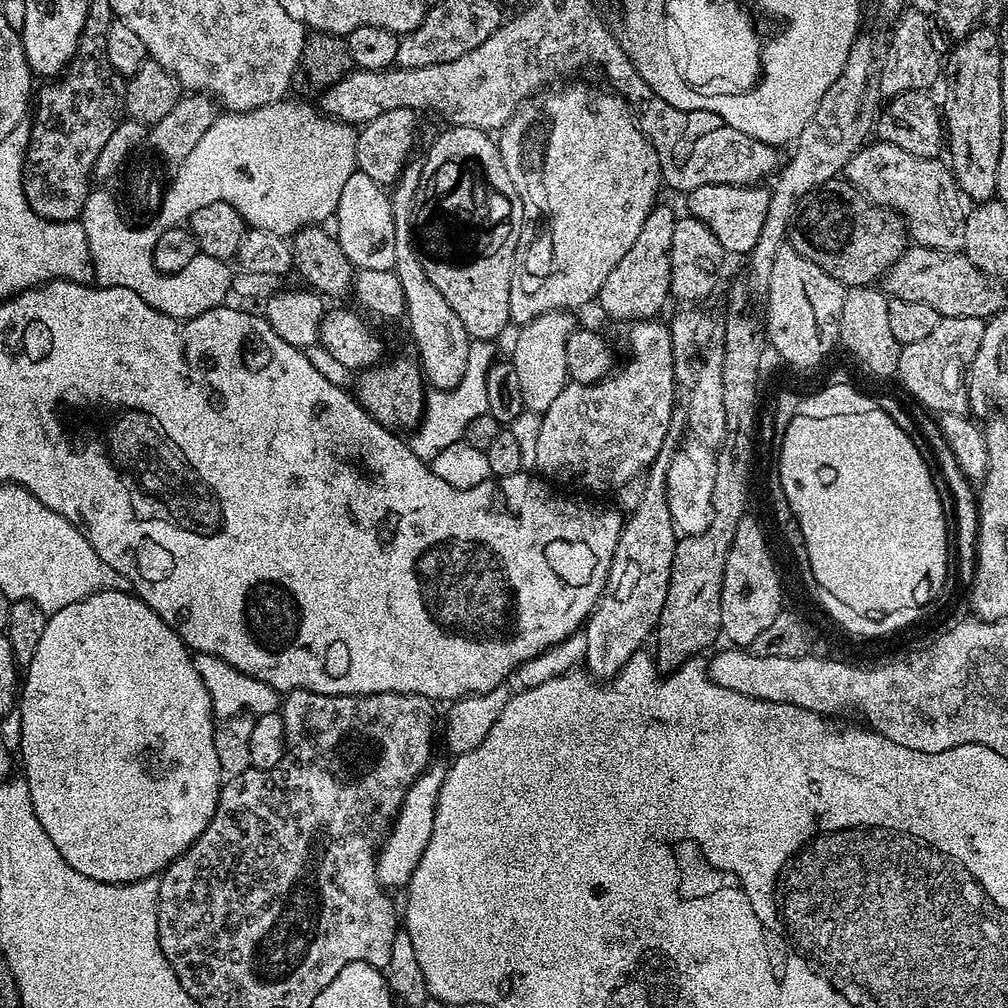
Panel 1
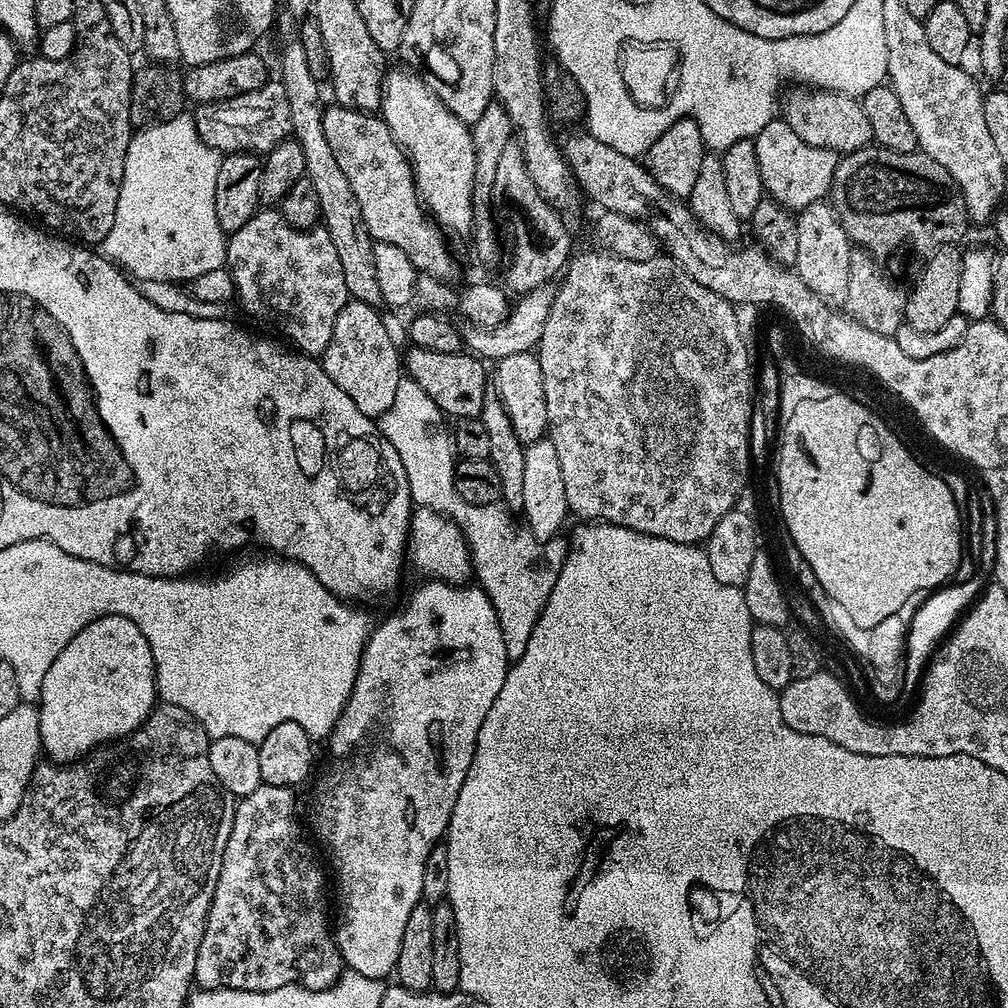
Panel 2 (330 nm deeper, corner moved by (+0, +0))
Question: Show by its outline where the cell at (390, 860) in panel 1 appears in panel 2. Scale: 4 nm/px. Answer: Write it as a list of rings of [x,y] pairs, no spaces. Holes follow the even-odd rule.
[[[429,579],[408,601],[401,612],[388,616],[373,627],[360,663],[360,673],[354,682],[354,690],[332,728],[332,734],[326,747],[332,751],[336,761],[328,768],[328,773],[321,778],[320,797],[316,800],[316,832],[328,851],[328,860],[336,871],[336,884],[340,887],[340,921],[335,921],[334,935],[340,947],[340,957],[351,971],[362,974],[374,982],[380,982],[383,976],[391,977],[395,973],[398,962],[398,950],[401,949],[402,934],[405,933],[406,922],[410,912],[422,900],[422,866],[426,866],[426,858],[430,858],[430,850],[445,839],[450,814],[454,810],[454,802],[458,802],[458,790],[462,790],[462,782],[466,782],[466,770],[470,770],[470,762],[474,758],[474,746],[478,742],[478,730],[482,730],[482,722],[486,722],[486,714],[490,706],[494,706],[494,698],[498,698],[498,690],[502,690],[502,682],[506,682],[506,674],[510,661],[506,654],[506,642],[502,642],[502,626],[498,626],[498,614],[490,602],[490,598],[479,586],[463,584],[445,584],[443,580]],[[356,740],[368,740],[356,752]],[[384,740],[401,740],[396,749],[388,748]]]

